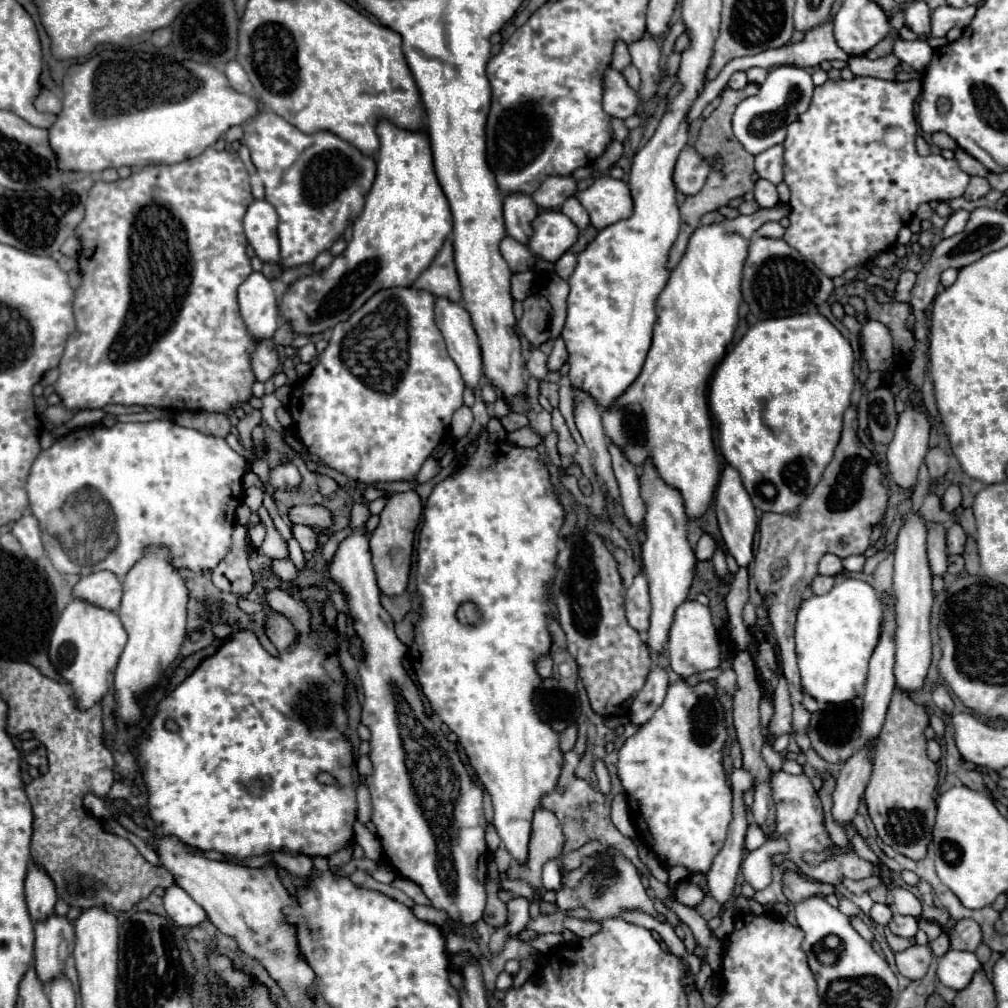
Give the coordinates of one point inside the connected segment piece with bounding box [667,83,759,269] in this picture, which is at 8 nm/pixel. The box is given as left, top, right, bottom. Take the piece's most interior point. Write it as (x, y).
(716, 137)

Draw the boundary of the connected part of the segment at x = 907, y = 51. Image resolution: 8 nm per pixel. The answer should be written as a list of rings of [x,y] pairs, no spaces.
[[[897,35],[897,59],[911,65],[919,73],[923,73],[931,61],[933,49],[927,41],[917,39],[917,41],[905,41]]]

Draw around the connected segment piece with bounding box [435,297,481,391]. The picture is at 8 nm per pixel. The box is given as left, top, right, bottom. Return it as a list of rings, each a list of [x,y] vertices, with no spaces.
[[[437,297],[435,321],[445,337],[449,357],[461,371],[465,387],[475,391],[481,379],[481,349],[469,313],[461,303]]]

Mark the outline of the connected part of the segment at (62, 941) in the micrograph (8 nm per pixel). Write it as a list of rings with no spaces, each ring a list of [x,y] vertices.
[[[49,917],[35,925],[35,973],[45,985],[63,975],[65,959],[73,953],[75,931],[67,917]]]

